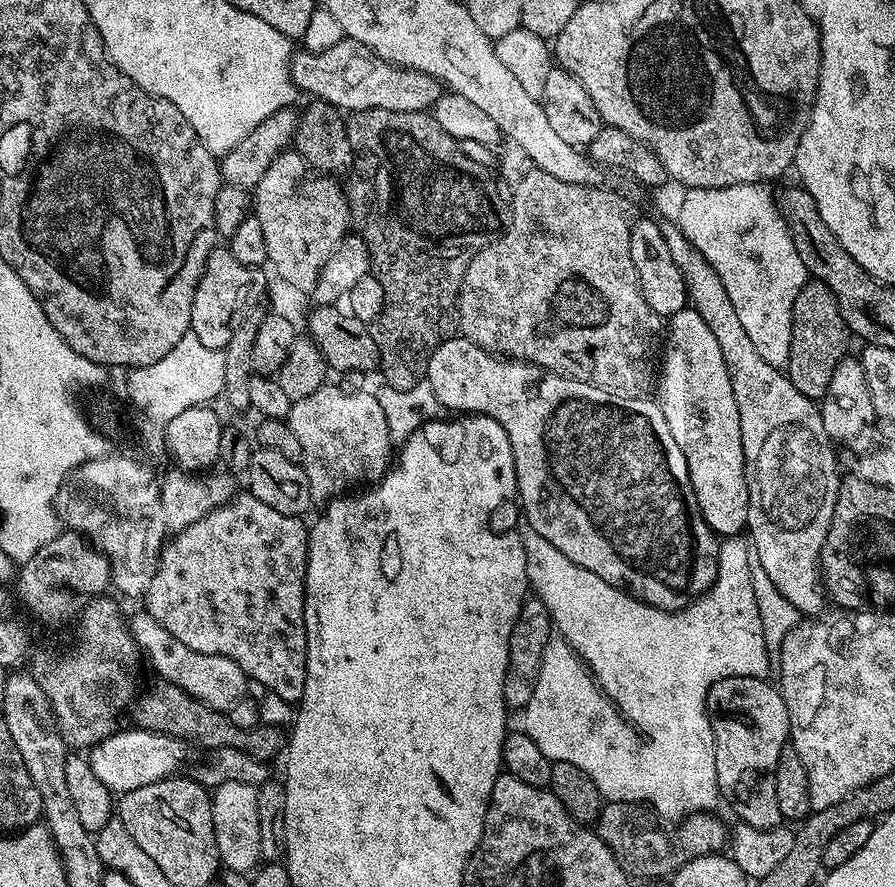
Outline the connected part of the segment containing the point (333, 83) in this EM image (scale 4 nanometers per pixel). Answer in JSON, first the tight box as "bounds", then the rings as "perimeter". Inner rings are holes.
{"bounds":[292,39,442,114],"perimeter":[[[352,39],[339,40],[334,46],[323,48],[320,52],[296,50],[292,53],[292,82],[297,89],[309,92],[309,97],[325,100],[345,113],[351,114],[358,110],[398,110],[399,112],[428,112],[436,99],[442,95],[442,84],[430,74],[418,70],[401,68],[391,64],[362,42]]]}

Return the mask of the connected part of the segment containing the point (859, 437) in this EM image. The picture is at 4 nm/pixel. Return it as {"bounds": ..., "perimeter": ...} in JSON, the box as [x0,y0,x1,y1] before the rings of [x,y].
{"bounds":[820,354,879,455],"perimeter":[[[849,354],[840,360],[834,368],[834,375],[827,387],[827,393],[820,402],[820,413],[827,436],[837,445],[844,445],[853,455],[869,455],[879,438],[878,417],[866,385],[865,370],[862,369],[859,357]]]}

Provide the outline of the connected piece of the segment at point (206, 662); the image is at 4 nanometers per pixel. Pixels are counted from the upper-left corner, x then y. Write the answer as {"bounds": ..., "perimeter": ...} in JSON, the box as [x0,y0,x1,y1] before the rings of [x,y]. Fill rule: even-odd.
{"bounds":[130,610,250,712],"perimeter":[[[140,610],[136,617],[131,617],[130,627],[137,649],[143,655],[144,652],[148,655],[161,681],[186,690],[186,694],[198,698],[206,706],[217,708],[219,712],[227,712],[234,706],[234,702],[245,699],[247,692],[244,691],[250,687],[250,681],[238,662],[218,654],[202,654],[198,650],[190,650],[190,646],[178,642],[178,638],[174,638],[174,634],[170,634],[170,630],[166,630],[166,626],[162,626],[162,622],[155,620],[147,610]]]}

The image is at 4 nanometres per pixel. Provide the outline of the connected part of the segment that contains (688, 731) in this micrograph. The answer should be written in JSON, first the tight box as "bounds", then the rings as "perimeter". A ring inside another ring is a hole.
{"bounds":[522,530,772,822],"perimeter":[[[528,530],[523,533],[524,549],[526,550],[526,570],[528,571],[528,582],[531,591],[535,593],[538,599],[544,603],[548,613],[552,616],[552,633],[548,639],[548,645],[544,651],[542,658],[542,666],[540,671],[536,673],[536,685],[534,686],[534,694],[530,698],[530,702],[522,710],[524,716],[523,731],[527,732],[530,738],[534,738],[534,743],[538,746],[538,750],[542,750],[542,754],[546,754],[546,758],[553,762],[570,763],[573,766],[578,766],[583,773],[588,774],[594,780],[595,786],[600,791],[605,801],[614,804],[635,804],[637,806],[644,805],[655,813],[657,817],[663,818],[668,822],[683,820],[686,816],[692,816],[696,812],[712,812],[715,809],[715,804],[721,803],[720,787],[718,786],[718,770],[716,769],[716,747],[714,746],[714,730],[712,724],[708,720],[708,691],[716,685],[720,680],[726,679],[728,676],[753,676],[759,680],[768,680],[772,672],[770,658],[767,656],[766,641],[762,632],[761,615],[758,612],[757,599],[754,598],[754,581],[751,578],[751,562],[754,559],[753,549],[750,547],[749,541],[743,535],[730,536],[720,540],[720,553],[718,554],[718,574],[712,587],[704,593],[703,596],[697,596],[691,604],[680,608],[676,612],[664,612],[660,608],[655,608],[649,604],[643,604],[640,600],[636,600],[628,592],[623,592],[621,588],[610,586],[602,578],[598,578],[598,574],[594,574],[590,570],[586,570],[586,566],[578,566],[578,562],[570,562],[570,558],[566,558],[566,554],[562,554],[562,550],[558,550],[558,546],[550,546],[550,542],[546,542],[546,538],[542,538],[542,534]]]}

